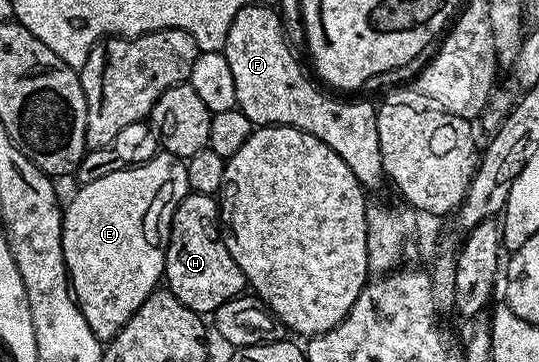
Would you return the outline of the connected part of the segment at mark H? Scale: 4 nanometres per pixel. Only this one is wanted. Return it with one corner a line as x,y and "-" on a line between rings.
190,192
183,198
183,202
179,202
173,215
169,245
165,251
163,280
168,291
179,298
183,306
198,314
212,314
219,306
223,306
223,302
246,291
247,281
243,270
239,270
235,258
231,258
225,245
219,204
214,197

